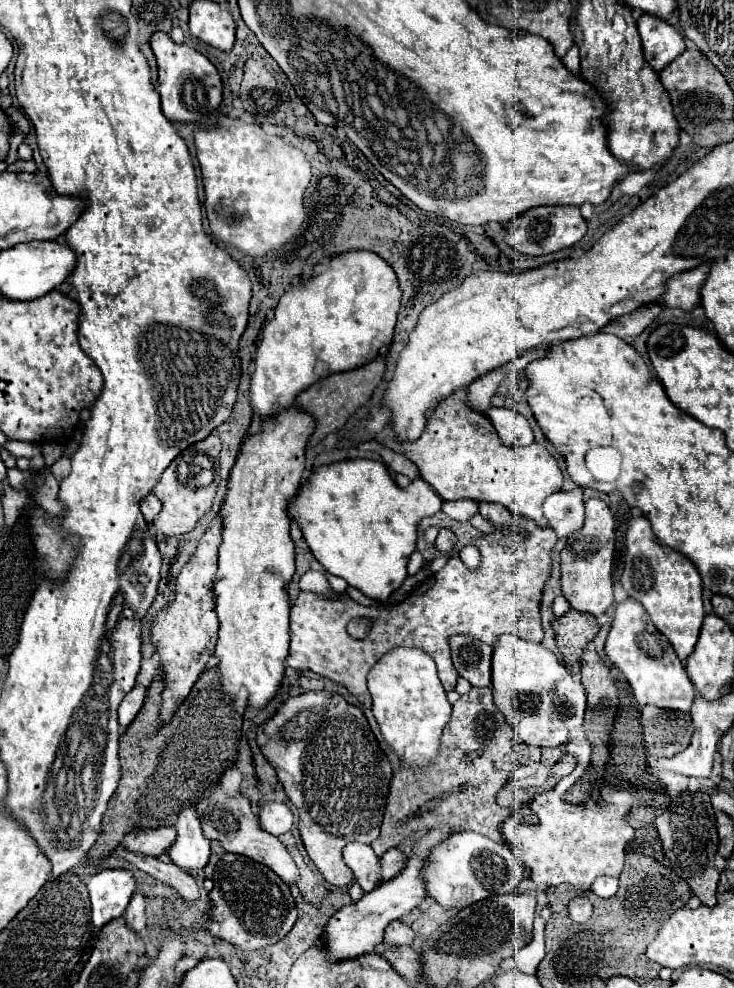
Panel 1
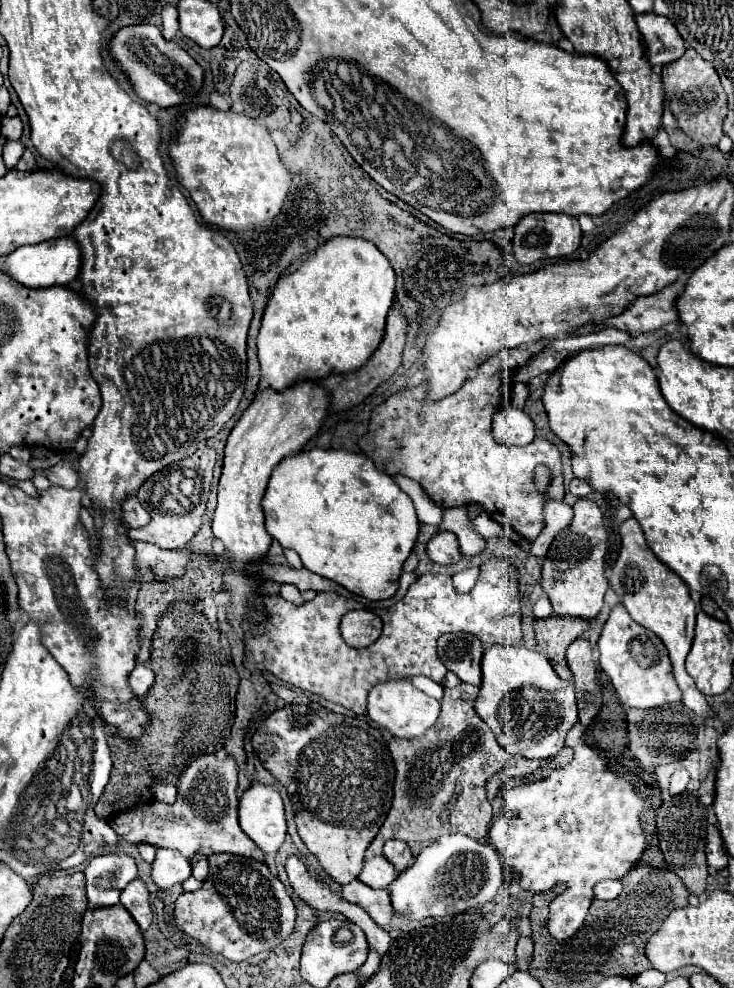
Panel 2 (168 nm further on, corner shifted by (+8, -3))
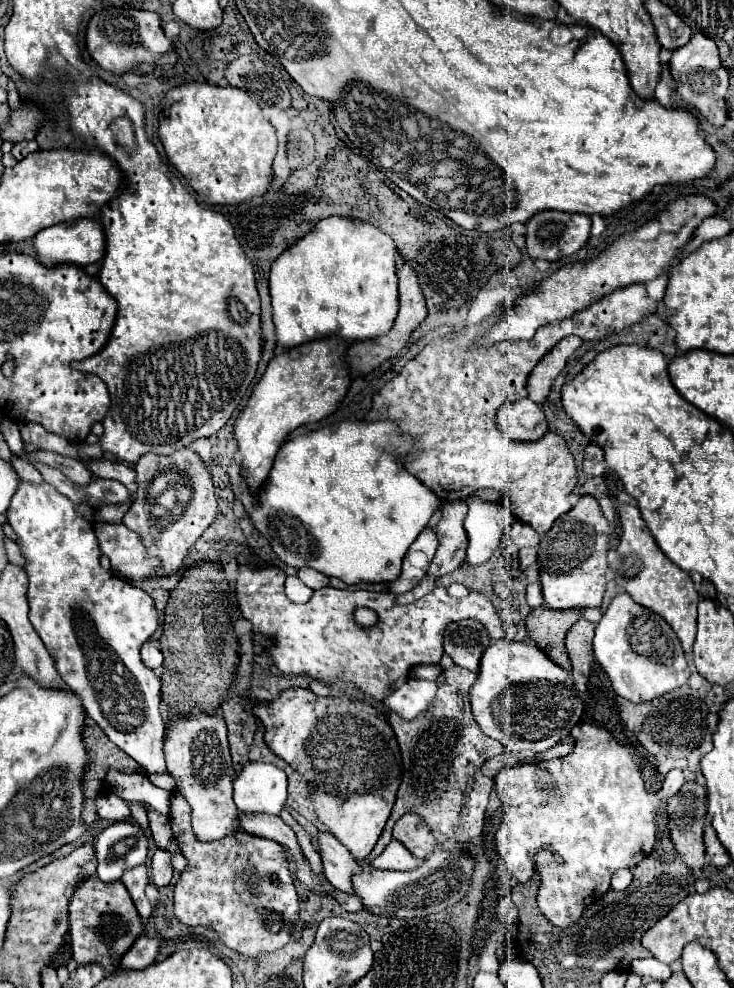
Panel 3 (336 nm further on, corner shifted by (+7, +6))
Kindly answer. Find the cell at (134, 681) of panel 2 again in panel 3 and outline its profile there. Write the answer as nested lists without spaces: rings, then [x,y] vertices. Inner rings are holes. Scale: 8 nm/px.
[[[145,642],[141,646],[141,658],[143,658],[143,662],[149,668],[159,668],[161,662],[163,662],[163,654],[161,654],[161,650],[153,642]]]

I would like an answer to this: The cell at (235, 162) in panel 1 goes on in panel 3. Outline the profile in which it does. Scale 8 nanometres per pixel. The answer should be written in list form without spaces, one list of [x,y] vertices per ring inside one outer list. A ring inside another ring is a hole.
[[[185,82],[177,88],[171,88],[165,98],[163,98],[163,116],[161,116],[161,124],[159,124],[159,140],[165,148],[165,154],[169,158],[169,162],[185,176],[185,180],[193,186],[193,190],[201,196],[203,202],[207,204],[239,204],[239,202],[245,202],[245,200],[251,200],[251,198],[257,198],[257,196],[263,196],[269,186],[271,186],[271,166],[273,166],[273,158],[277,154],[277,136],[275,136],[275,128],[271,126],[269,120],[263,118],[263,112],[259,108],[257,102],[253,102],[247,92],[235,88],[235,86],[213,86],[209,82]]]

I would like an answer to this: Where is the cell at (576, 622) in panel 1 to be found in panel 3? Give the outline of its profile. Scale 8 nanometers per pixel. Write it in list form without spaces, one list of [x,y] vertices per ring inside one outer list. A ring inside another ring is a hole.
[[[535,608],[527,616],[527,636],[563,670],[571,670],[571,660],[565,650],[565,636],[581,614],[583,610]]]

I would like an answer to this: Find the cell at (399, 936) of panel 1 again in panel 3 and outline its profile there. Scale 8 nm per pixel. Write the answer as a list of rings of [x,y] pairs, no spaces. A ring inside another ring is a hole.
[[[317,832],[317,844],[319,844],[319,854],[321,854],[321,860],[323,860],[327,880],[337,890],[353,894],[351,874],[355,870],[359,870],[361,866],[353,860],[349,850],[335,836],[331,836],[327,832]]]

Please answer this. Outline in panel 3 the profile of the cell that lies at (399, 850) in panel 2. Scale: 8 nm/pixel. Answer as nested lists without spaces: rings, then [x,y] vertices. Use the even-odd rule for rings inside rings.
[[[413,812],[403,814],[399,818],[399,822],[393,828],[393,838],[399,840],[419,860],[427,858],[435,850],[435,844],[437,844],[431,828],[425,826],[423,820]]]

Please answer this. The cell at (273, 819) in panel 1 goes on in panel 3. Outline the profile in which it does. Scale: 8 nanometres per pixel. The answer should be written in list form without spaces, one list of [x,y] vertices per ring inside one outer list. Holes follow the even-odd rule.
[[[247,762],[233,780],[233,800],[241,812],[279,814],[287,800],[287,776],[267,762]]]

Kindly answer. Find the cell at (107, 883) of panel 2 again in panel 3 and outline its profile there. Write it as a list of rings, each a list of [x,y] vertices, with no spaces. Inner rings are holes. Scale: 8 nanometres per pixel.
[[[121,820],[107,826],[95,840],[97,852],[97,876],[103,882],[113,882],[123,876],[125,870],[145,864],[149,838],[137,822]]]

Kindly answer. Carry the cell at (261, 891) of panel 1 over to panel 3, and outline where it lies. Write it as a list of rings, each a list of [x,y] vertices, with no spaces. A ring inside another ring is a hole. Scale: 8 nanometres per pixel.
[[[171,792],[171,812],[169,812],[173,836],[179,842],[181,854],[187,858],[187,870],[181,872],[181,878],[175,884],[175,916],[187,926],[209,926],[213,928],[223,944],[231,950],[245,956],[259,956],[273,952],[289,942],[293,924],[299,918],[299,898],[291,878],[287,850],[273,840],[235,830],[223,840],[201,842],[193,836],[189,804],[179,792]]]

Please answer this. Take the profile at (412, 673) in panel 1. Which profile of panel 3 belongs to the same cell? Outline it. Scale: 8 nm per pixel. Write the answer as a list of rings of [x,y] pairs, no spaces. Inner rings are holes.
[[[409,680],[401,688],[397,688],[391,696],[383,700],[383,704],[403,716],[405,720],[413,720],[417,714],[425,712],[433,702],[437,692],[437,684],[433,680]]]

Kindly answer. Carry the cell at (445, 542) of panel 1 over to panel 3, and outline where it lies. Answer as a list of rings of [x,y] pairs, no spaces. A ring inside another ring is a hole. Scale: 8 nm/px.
[[[461,500],[459,502],[443,502],[441,512],[443,512],[443,518],[435,530],[437,538],[439,538],[439,548],[431,560],[429,570],[427,570],[429,574],[415,588],[397,596],[397,604],[411,604],[411,602],[419,600],[429,590],[435,588],[437,578],[453,572],[465,560],[465,550],[469,544],[469,540],[465,536],[465,528],[463,528],[463,520],[465,520],[465,512],[467,512],[465,502],[461,502]]]

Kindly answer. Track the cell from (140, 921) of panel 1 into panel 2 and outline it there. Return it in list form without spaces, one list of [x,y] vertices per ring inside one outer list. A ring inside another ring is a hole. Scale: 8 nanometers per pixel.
[[[134,879],[132,883],[128,883],[128,887],[120,895],[120,903],[132,915],[132,919],[138,923],[138,927],[142,931],[146,931],[152,921],[152,909],[148,905],[146,885],[140,879]]]

